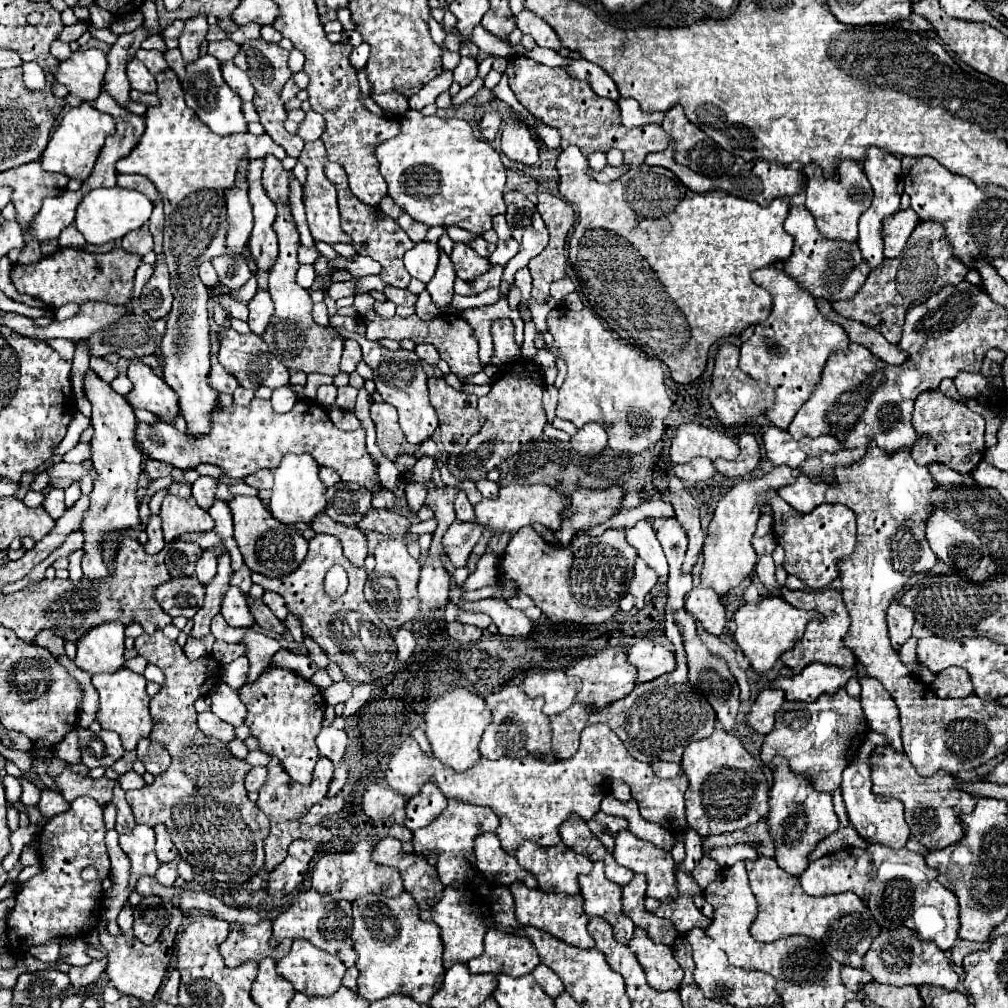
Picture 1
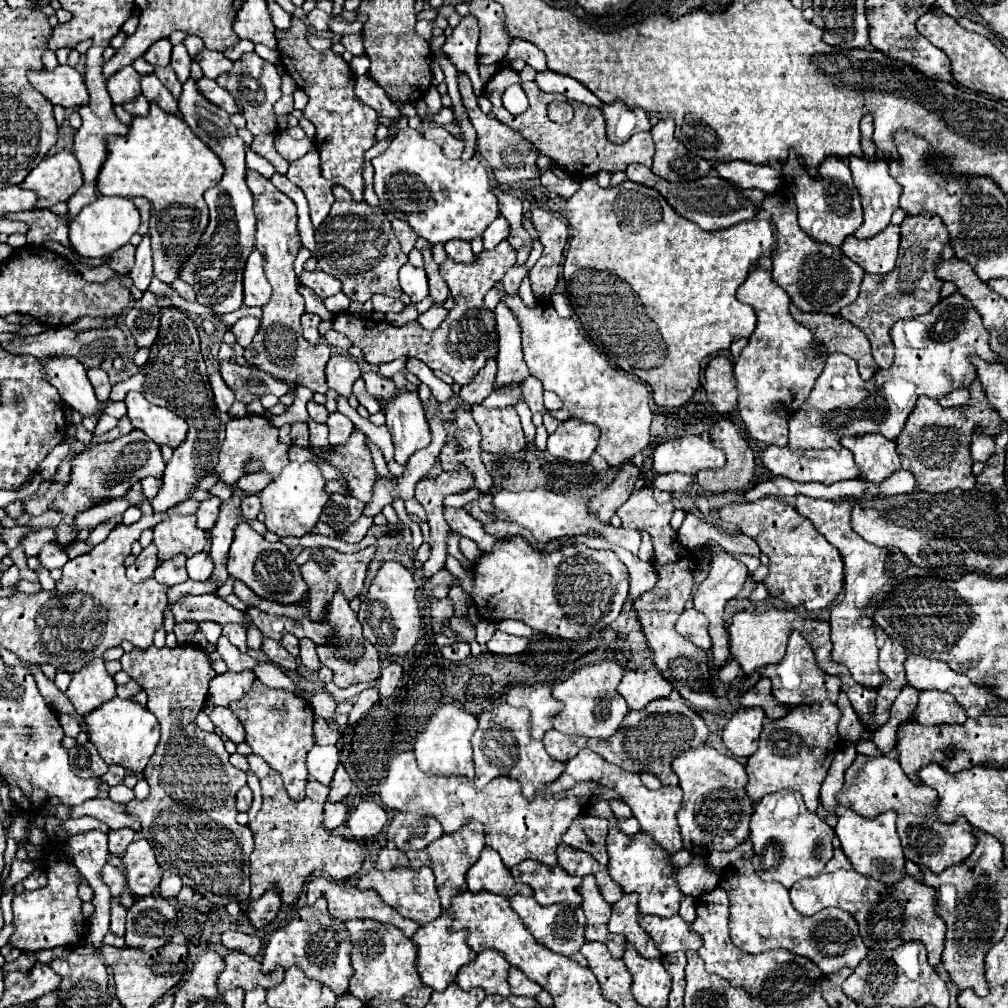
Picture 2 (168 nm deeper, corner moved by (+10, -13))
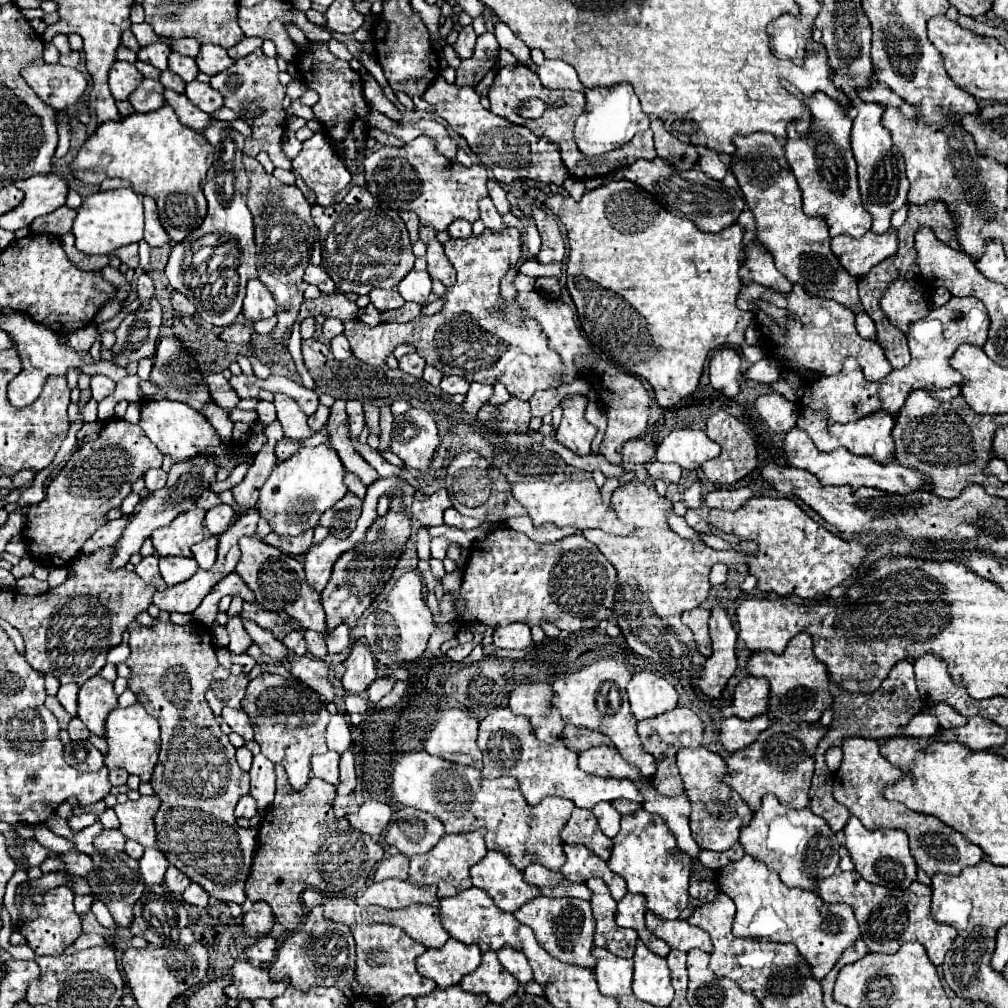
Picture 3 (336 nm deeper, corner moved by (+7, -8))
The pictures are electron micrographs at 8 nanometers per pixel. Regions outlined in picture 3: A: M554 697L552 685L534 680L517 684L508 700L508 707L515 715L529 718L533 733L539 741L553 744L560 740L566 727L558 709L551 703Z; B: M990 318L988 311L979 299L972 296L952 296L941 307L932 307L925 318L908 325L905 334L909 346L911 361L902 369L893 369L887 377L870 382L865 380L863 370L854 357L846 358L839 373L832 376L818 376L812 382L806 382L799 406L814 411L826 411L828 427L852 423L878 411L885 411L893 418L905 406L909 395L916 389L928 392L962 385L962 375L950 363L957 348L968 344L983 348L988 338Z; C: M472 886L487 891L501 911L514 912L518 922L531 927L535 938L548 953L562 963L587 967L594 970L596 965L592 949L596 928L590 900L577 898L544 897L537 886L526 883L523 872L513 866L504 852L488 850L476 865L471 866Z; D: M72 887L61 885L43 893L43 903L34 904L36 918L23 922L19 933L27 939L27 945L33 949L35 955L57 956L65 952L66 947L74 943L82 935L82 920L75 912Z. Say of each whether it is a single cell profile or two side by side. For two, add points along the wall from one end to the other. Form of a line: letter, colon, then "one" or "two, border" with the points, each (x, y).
A: one
B: one
C: two, border (542, 894), (530, 898), (513, 911)
D: one

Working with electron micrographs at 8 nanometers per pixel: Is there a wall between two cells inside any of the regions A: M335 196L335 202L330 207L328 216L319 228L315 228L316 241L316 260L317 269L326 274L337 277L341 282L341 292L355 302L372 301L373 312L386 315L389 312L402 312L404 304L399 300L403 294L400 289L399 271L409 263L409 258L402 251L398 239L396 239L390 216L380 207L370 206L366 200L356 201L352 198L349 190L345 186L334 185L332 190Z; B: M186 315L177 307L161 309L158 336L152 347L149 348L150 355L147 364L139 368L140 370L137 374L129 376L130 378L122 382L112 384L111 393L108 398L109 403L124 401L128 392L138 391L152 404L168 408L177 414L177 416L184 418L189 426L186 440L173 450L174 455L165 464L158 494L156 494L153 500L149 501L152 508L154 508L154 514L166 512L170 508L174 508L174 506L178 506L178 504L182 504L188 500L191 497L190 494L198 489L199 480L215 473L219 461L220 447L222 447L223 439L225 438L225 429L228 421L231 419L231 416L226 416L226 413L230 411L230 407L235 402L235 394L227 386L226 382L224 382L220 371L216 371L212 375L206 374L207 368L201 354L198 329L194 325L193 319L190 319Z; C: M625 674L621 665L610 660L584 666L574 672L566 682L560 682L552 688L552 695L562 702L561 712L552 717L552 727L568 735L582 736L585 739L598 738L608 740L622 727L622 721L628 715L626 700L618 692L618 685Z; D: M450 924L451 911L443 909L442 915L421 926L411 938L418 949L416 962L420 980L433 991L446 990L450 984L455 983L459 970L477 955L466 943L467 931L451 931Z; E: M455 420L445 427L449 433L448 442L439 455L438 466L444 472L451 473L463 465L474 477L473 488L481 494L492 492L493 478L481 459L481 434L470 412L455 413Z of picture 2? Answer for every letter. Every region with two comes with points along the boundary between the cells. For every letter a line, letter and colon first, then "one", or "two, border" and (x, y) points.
A: two, border (371, 299), (376, 293), (384, 293), (398, 299)
B: two, border (209, 375), (208, 382), (215, 405), (220, 411), (225, 413)
C: one
D: one
E: one

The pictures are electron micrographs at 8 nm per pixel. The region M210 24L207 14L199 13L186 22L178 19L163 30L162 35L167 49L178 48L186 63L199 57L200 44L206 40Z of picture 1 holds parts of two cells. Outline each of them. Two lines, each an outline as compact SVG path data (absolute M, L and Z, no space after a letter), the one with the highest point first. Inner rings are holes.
M199 13L185 22L185 29L178 38L179 46L177 48L186 63L195 61L199 57L198 49L200 49L200 44L206 40L209 26L207 14L204 13Z
M178 19L163 30L162 35L167 49L172 50L179 46L178 38L180 38L180 35L182 35L184 29L185 22L183 22L181 19Z

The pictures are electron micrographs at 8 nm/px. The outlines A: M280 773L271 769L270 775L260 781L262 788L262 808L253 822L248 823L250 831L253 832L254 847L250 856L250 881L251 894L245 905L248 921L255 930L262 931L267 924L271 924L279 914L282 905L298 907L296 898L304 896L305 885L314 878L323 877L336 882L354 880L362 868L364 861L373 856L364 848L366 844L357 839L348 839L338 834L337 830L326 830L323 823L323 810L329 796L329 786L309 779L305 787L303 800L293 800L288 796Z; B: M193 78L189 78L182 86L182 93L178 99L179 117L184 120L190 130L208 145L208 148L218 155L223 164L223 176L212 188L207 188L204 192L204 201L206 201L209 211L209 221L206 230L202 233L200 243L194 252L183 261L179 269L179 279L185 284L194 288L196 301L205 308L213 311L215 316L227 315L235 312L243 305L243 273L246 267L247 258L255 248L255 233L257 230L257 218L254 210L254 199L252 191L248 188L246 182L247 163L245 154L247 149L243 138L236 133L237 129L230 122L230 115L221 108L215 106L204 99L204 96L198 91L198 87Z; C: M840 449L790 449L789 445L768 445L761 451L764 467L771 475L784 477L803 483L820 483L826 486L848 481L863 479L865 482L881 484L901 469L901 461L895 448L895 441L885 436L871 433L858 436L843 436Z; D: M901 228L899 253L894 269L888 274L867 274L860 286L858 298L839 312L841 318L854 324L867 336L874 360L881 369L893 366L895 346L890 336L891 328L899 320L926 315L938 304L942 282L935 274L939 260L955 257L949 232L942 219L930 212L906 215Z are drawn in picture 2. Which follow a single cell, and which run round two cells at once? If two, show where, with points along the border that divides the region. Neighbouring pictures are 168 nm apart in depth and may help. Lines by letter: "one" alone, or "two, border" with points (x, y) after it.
A: two, border (249, 899), (259, 898), (268, 889), (273, 888), (277, 892), (282, 904)
B: one
C: two, border (841, 447), (846, 447), (851, 451), (861, 478)
D: one

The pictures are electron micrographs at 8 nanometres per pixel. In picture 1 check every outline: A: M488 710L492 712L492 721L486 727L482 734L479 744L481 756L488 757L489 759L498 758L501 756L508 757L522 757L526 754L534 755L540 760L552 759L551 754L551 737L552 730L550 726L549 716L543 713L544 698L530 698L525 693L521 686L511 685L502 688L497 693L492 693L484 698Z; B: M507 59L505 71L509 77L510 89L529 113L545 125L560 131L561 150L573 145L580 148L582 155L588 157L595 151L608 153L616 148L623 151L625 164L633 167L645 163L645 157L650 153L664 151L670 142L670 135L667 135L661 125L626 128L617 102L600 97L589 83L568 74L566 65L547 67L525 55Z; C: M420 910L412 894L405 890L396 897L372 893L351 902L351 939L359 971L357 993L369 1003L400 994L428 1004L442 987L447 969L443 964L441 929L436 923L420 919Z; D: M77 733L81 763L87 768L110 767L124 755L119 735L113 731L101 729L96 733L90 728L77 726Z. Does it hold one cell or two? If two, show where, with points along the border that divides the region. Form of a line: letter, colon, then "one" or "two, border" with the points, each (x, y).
A: one
B: one
C: one
D: one

